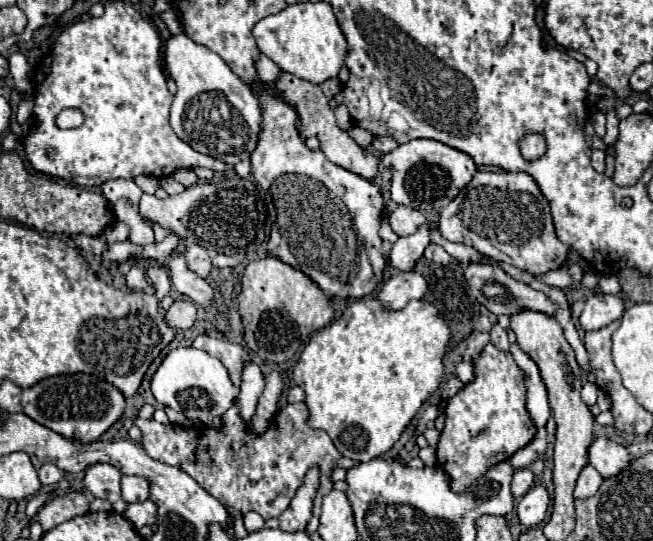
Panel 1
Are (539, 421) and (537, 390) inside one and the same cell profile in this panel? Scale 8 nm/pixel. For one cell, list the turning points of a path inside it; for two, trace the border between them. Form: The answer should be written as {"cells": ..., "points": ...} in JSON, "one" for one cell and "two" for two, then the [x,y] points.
{"cells":"one","points":[[537,406]]}

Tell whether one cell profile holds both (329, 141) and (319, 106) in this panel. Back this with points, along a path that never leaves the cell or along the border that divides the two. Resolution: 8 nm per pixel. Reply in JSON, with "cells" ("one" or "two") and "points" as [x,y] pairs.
{"cells":"one","points":[[331,124]]}

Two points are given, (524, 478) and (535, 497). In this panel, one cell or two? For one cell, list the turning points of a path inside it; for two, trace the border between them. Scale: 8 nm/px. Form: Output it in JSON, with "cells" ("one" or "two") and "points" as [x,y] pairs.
{"cells":"two","points":[[517,500],[524,497],[524,494],[536,483]]}

